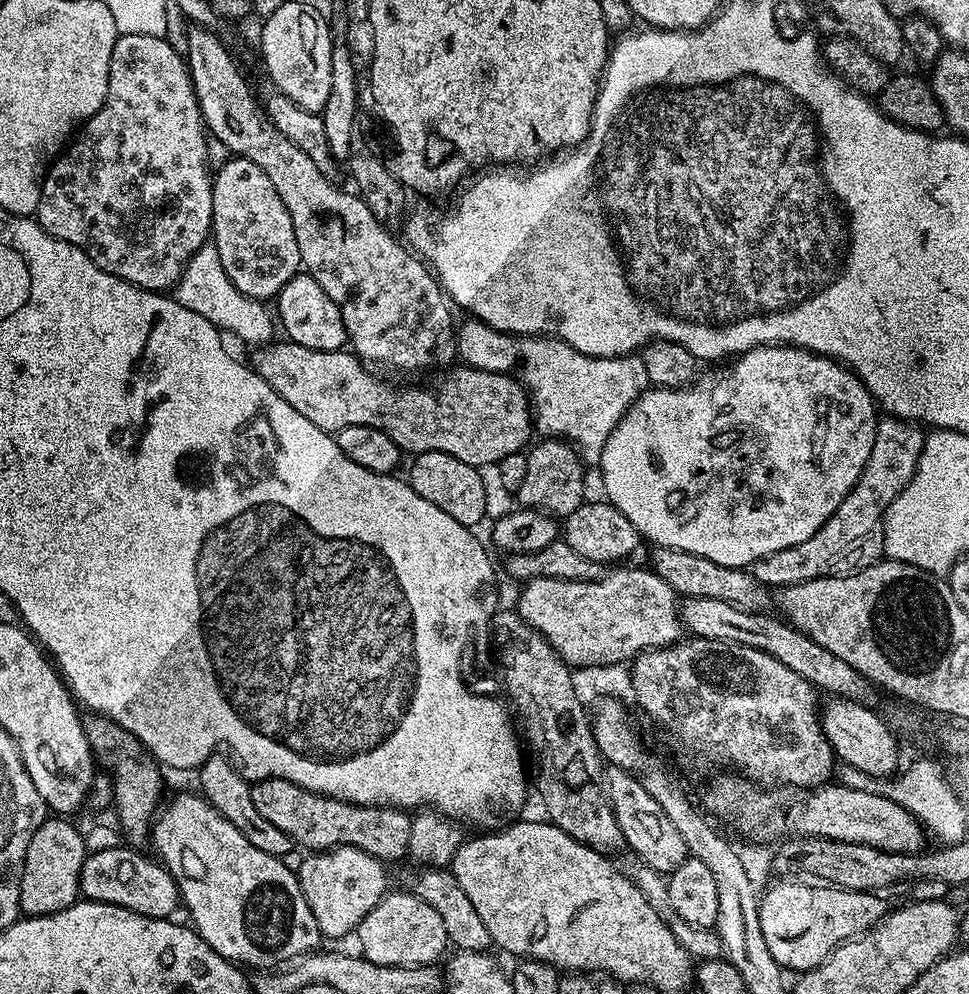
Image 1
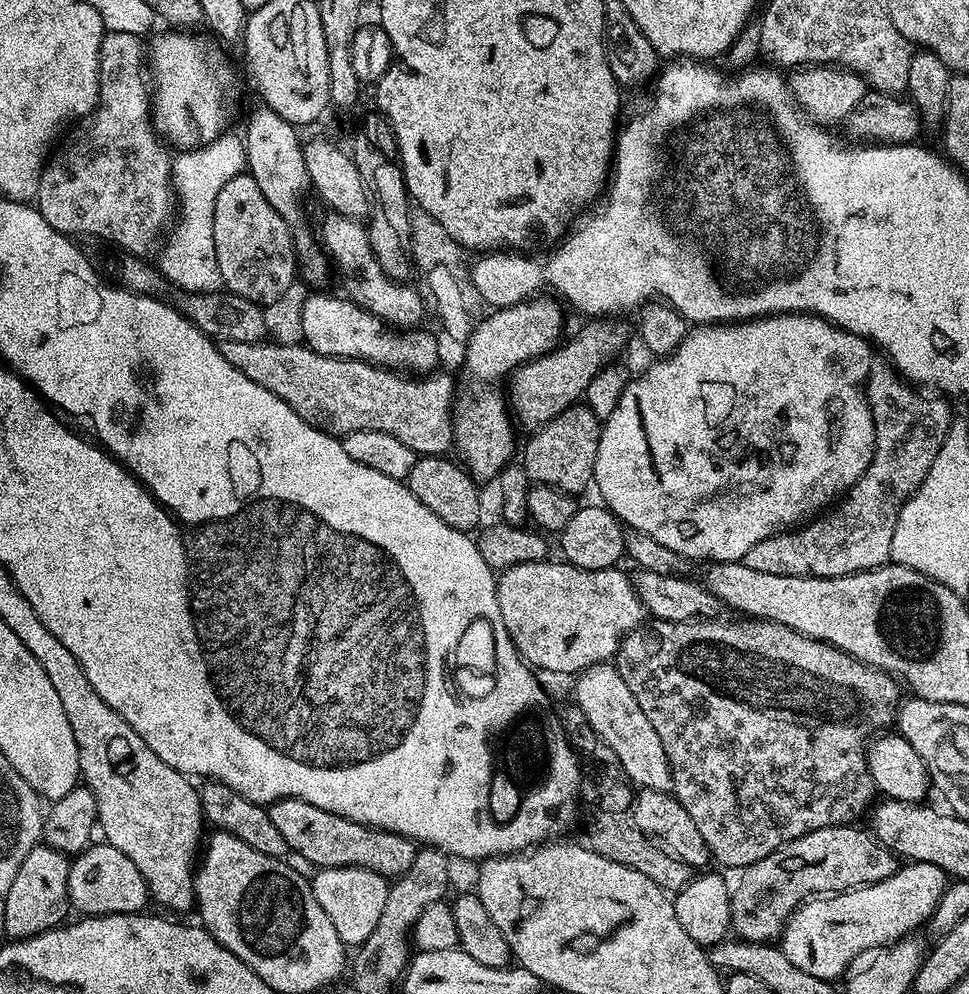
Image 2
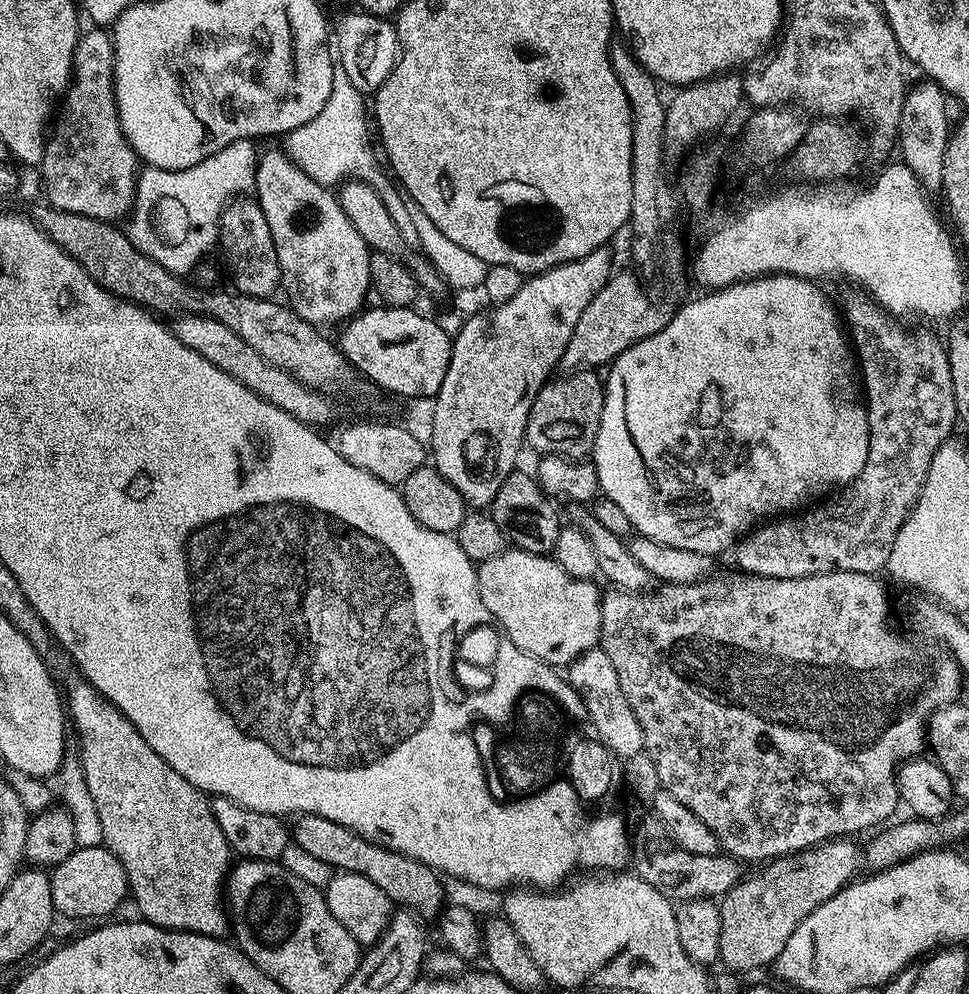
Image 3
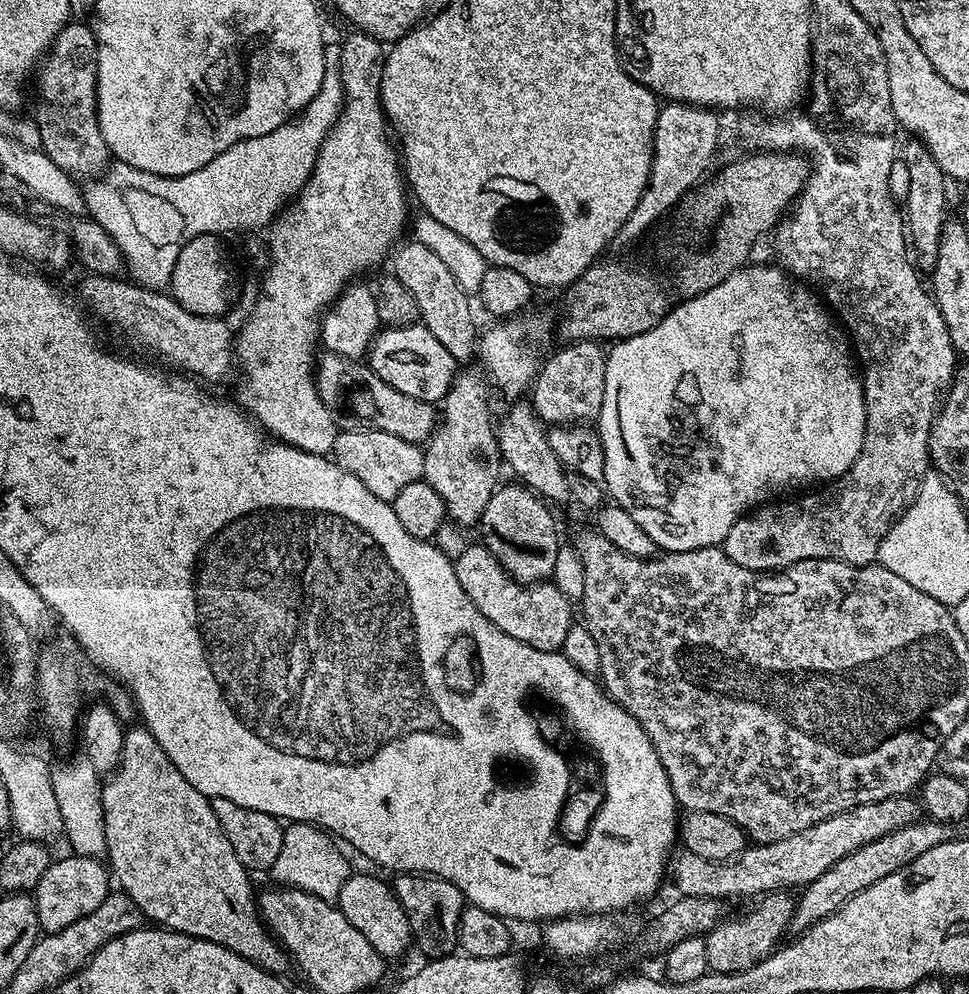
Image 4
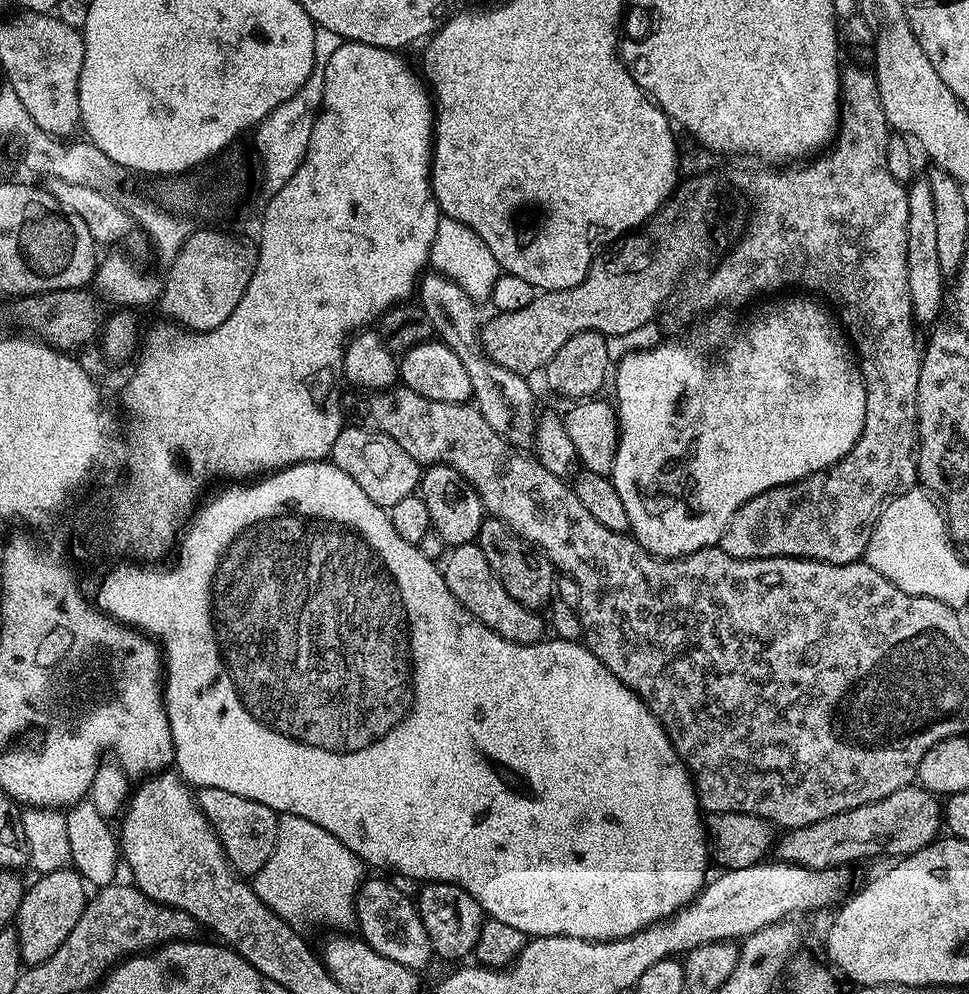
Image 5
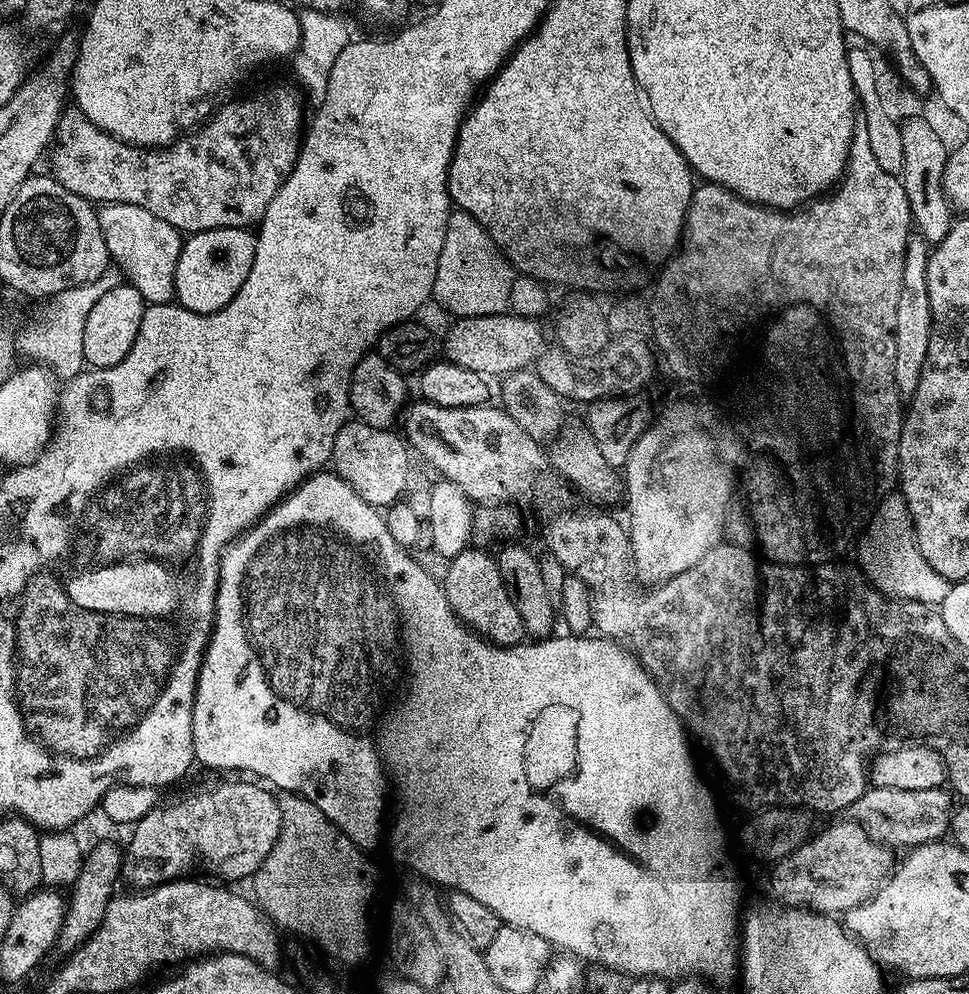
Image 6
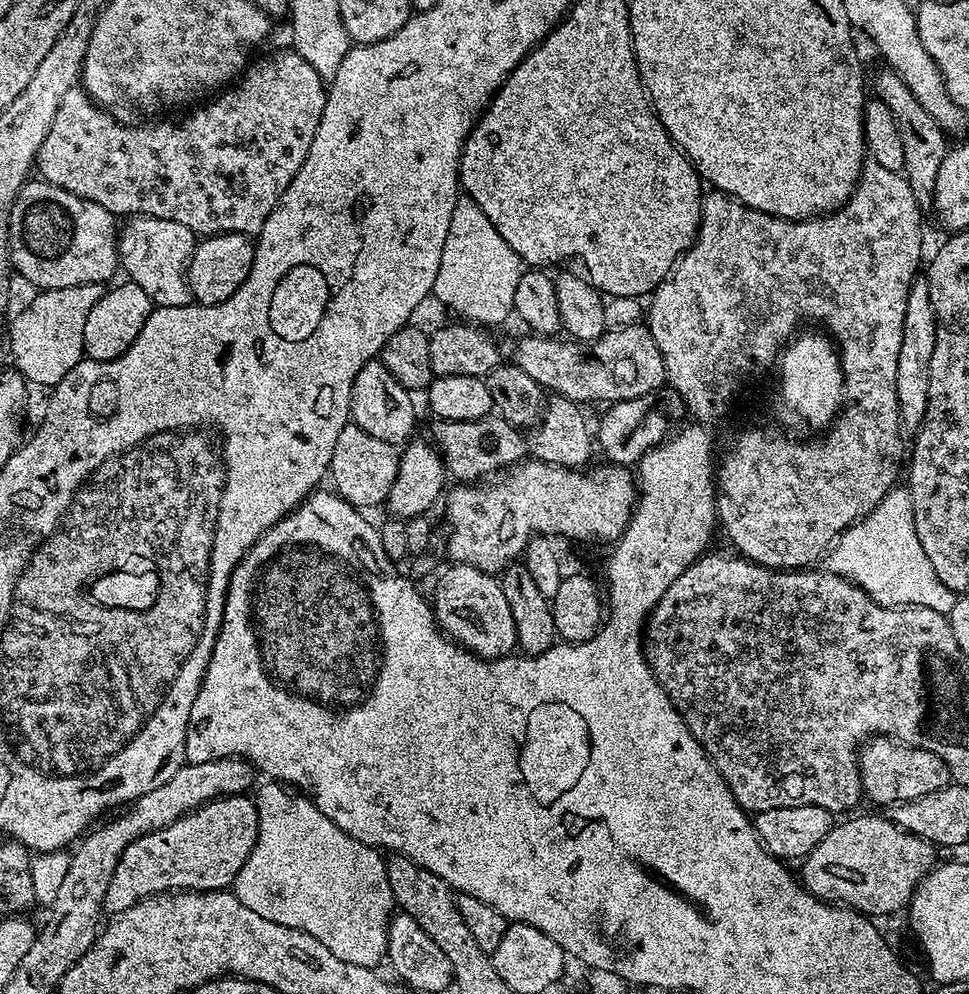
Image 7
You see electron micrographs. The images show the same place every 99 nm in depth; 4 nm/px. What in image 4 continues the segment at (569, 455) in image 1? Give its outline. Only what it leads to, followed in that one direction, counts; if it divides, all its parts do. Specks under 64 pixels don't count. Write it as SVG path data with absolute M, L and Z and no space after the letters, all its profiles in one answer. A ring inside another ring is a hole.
M594 340L568 342L560 347L564 348L558 349L549 360L547 357L541 363L539 372L536 373L535 381L530 389L531 406L536 415L548 426L584 424L595 421L602 410L602 398L606 394L606 362L608 357L605 349Z

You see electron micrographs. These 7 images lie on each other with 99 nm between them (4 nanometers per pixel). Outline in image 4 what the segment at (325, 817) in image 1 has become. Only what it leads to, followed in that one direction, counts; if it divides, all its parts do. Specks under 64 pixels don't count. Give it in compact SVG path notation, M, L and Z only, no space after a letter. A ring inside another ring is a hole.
M400 874L391 881L402 910L410 922L412 944L428 960L437 960L453 955L457 951L460 938L460 919L466 907L464 895L448 880L437 876Z

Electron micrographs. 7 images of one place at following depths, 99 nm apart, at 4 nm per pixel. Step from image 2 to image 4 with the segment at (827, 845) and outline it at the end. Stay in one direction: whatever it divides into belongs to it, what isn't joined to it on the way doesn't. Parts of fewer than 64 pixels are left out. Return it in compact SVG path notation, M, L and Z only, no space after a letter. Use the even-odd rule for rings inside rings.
M784 890L761 895L749 912L744 912L733 920L721 919L715 928L710 929L704 936L709 969L721 972L723 976L732 976L736 972L750 970L750 966L762 962L776 951L778 945L785 939L784 931L786 933L789 931L792 915L796 909L796 900L788 896L791 895Z

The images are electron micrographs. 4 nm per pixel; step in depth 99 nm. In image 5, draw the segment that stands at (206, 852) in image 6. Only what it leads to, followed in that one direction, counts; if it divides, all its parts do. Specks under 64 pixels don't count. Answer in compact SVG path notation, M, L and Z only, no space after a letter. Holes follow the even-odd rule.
M201 788L195 793L197 804L204 811L204 816L212 823L216 837L224 848L224 853L232 861L232 867L244 878L252 878L256 872L266 866L276 841L276 821L278 814L262 802L242 798L240 794L230 794L230 790Z

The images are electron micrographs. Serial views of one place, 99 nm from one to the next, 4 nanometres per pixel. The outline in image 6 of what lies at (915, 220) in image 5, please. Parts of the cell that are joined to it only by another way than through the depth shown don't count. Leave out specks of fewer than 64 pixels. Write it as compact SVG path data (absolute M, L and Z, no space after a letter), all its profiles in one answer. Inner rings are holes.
M909 235L906 242L906 258L902 266L902 294L898 294L896 354L894 356L896 385L906 394L911 394L918 386L918 378L922 374L922 366L926 362L926 350L930 350L932 310L930 308L930 290L926 282L929 251L930 245L923 236Z

